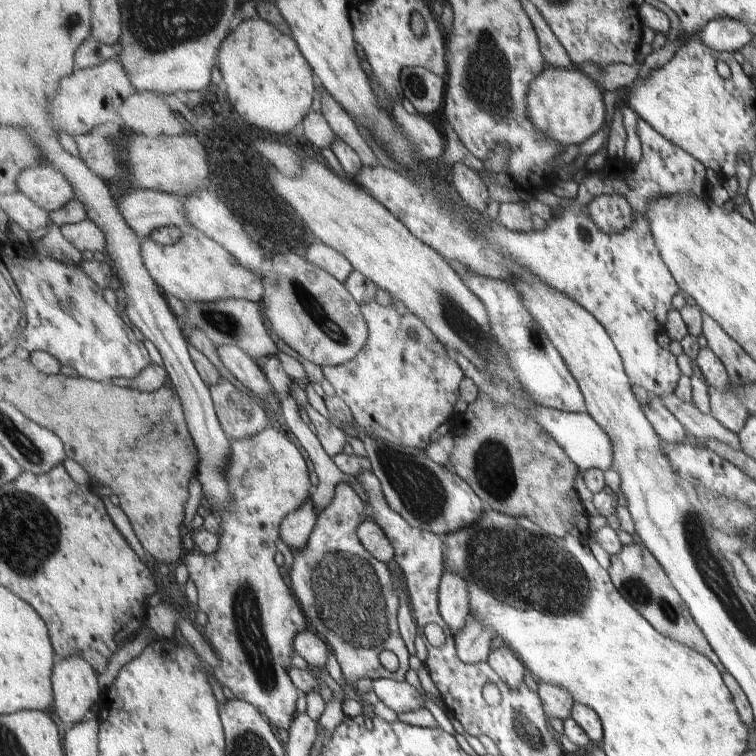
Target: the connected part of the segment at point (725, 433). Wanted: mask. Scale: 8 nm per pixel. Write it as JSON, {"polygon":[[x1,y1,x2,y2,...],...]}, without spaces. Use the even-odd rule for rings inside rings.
{"polygon":[[659,394,659,400,680,422,685,429,698,441,705,438,715,438,735,450,742,450,739,435,726,428,719,420,716,420,711,413,703,414,693,404,685,403,676,394]]}

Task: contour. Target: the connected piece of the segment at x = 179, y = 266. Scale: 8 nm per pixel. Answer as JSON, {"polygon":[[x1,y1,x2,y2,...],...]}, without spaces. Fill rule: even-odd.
{"polygon":[[186,231,176,244,161,246,148,237,141,240,141,256,145,268,156,284,182,302,219,302,249,300,259,303,264,298,264,278,240,263,227,248,203,233]]}

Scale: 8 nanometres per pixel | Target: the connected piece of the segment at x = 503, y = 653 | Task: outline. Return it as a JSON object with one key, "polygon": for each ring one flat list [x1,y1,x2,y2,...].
{"polygon":[[504,644,501,648,495,648,489,656,488,664,509,689,519,690,521,688,526,666,509,646]]}

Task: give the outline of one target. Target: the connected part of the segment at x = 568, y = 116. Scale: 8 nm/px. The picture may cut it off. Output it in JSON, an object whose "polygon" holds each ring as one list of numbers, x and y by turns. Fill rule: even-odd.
{"polygon":[[578,66,573,70,547,67,533,80,532,86,529,86,527,114,537,130,541,130,553,142,565,147,577,145,604,128,603,93,601,86]]}

